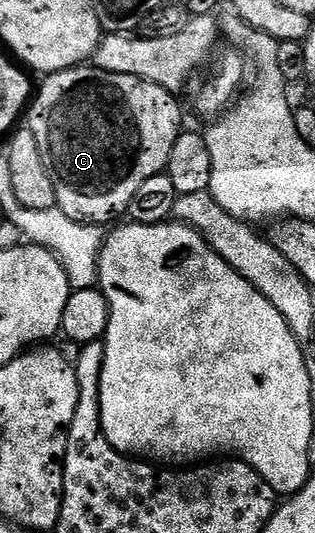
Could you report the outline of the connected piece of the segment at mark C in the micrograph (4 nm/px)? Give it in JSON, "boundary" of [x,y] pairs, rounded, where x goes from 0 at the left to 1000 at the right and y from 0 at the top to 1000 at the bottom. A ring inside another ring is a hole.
{"boundary":[[[305,126],[203,129],[152,139],[133,152],[143,154],[130,169],[114,169],[86,205],[86,240],[124,266],[137,313],[149,313],[149,328],[162,328],[162,343],[175,349],[181,390],[225,403],[225,411],[324,426],[343,424],[343,415],[394,409],[444,347],[479,336],[479,328],[505,328],[537,315],[543,276],[556,276],[556,261],[581,248],[565,184],[429,141],[356,137]]]}

